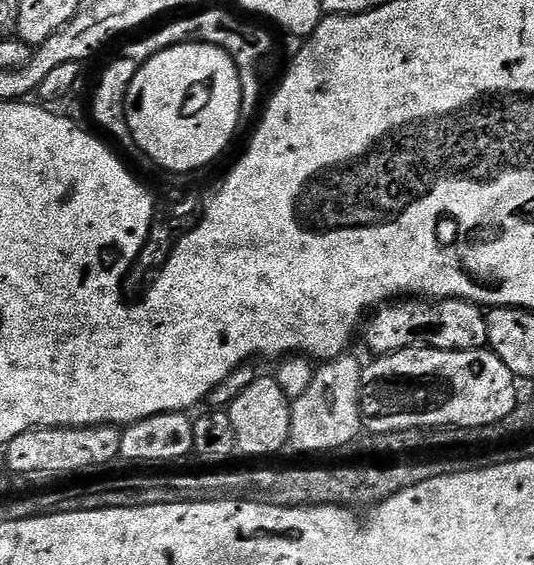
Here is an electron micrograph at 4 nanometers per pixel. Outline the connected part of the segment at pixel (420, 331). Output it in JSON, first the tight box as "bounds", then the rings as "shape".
{"bounds":[363,299,489,355],"shape":[[[397,299],[386,303],[364,322],[363,337],[364,333],[365,345],[373,355],[398,353],[400,349],[467,351],[484,349],[489,344],[482,306],[452,299]]]}

